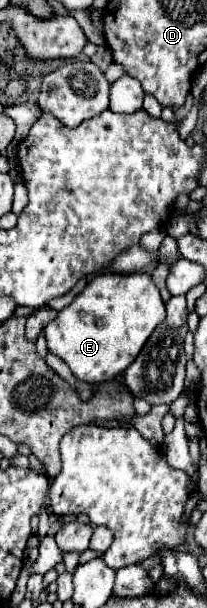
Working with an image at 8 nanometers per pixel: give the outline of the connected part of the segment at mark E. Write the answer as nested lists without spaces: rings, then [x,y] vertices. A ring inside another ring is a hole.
[[[101,273],[45,327],[47,349],[63,359],[79,381],[101,383],[121,375],[135,361],[157,323],[163,323],[163,315],[165,303],[149,273]]]

